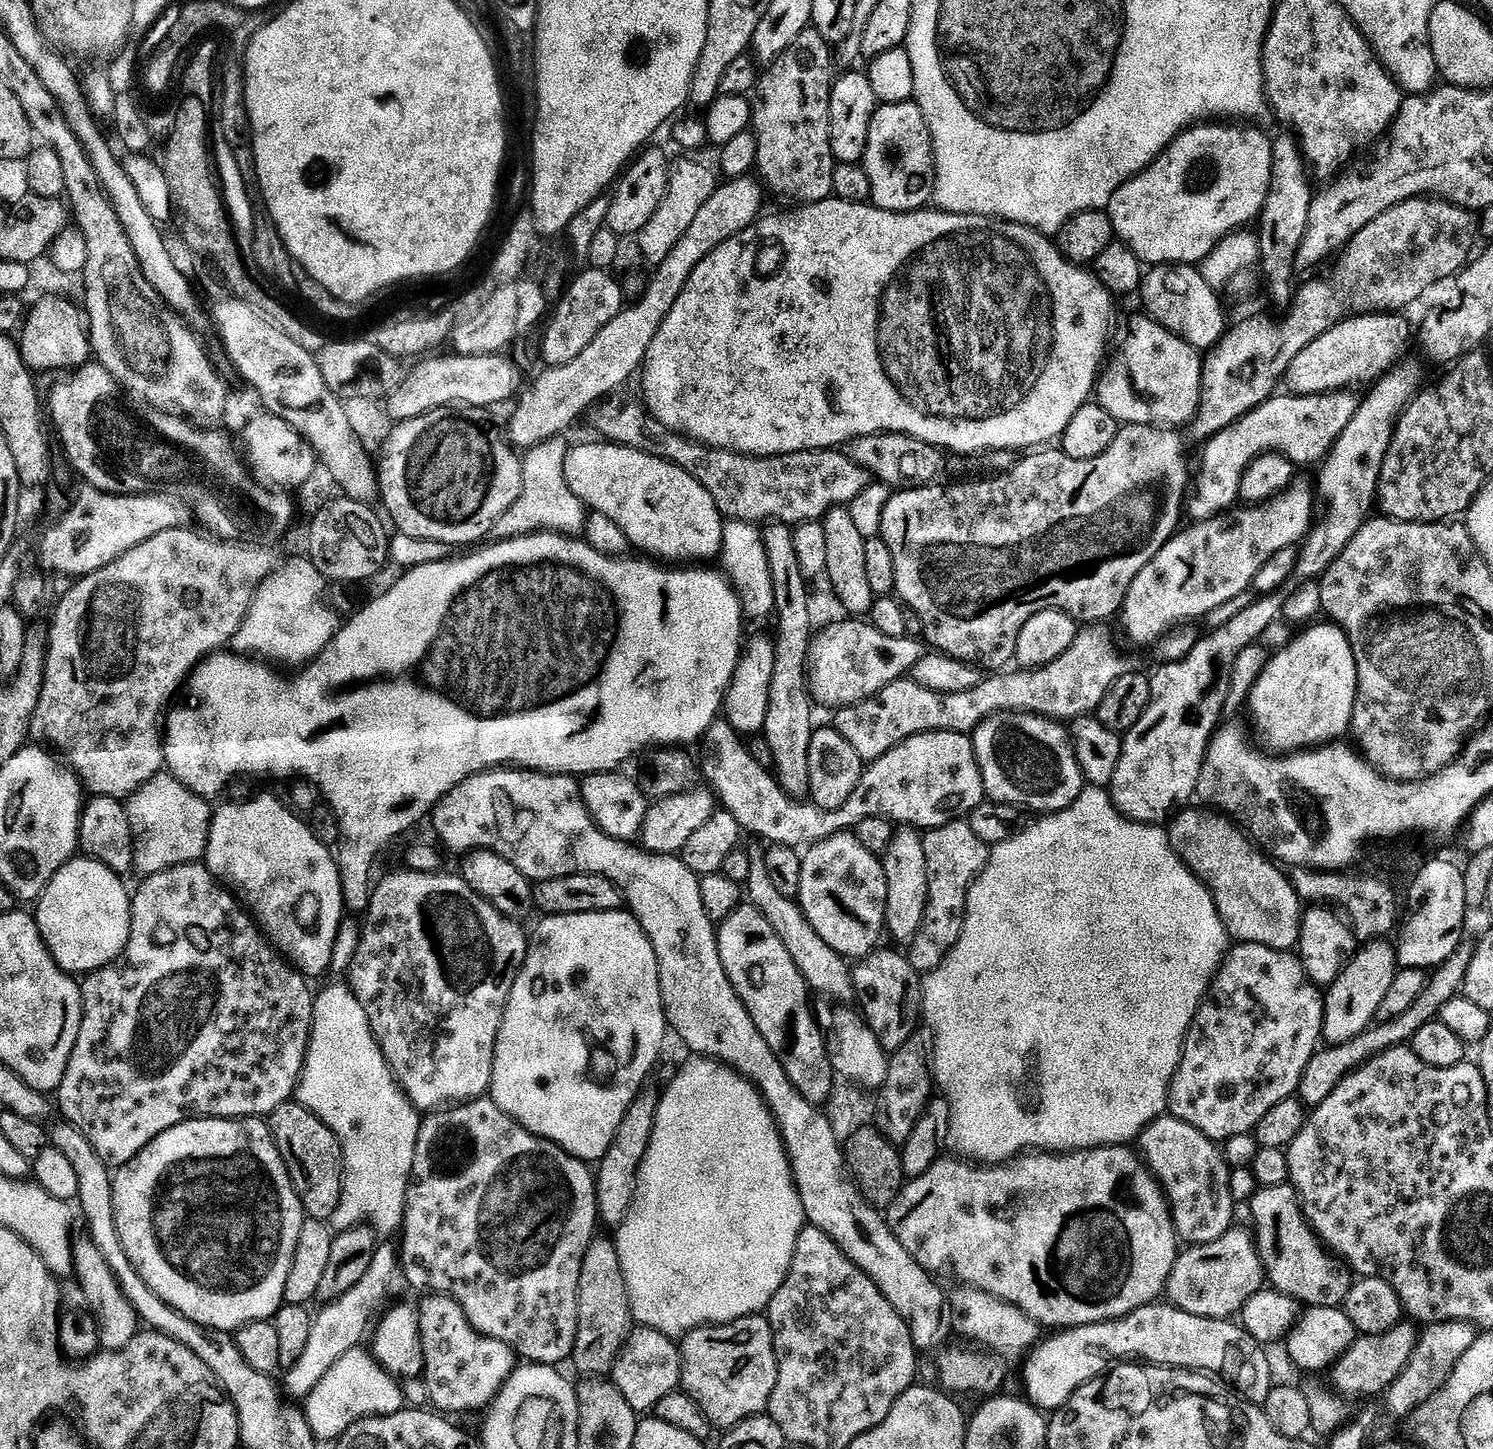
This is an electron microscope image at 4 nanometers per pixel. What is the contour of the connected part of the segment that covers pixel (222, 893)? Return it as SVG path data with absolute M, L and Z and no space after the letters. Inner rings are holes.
M203 863L180 864L167 872L147 877L143 883L132 896L132 925L136 927L136 934L128 939L128 943L132 945L132 968L136 968L136 984L164 984L164 992L160 992L160 996L148 996L148 1008L140 1012L140 1016L144 1016L144 1024L140 1024L140 1028L144 1028L148 1036L144 1036L144 1040L140 1040L140 1048L136 1048L140 1056L128 1058L136 1060L136 1068L120 1068L120 1072L124 1072L124 1088L120 1088L116 1096L91 1096L91 1092L88 1092L88 1104L84 1104L84 1112L80 1112L81 1134L89 1140L98 1158L108 1166L131 1165L151 1140L193 1118L219 1118L227 1122L233 1118L271 1117L275 1108L289 1103L295 1097L312 1030L314 992L308 989L309 981L304 973L293 967L272 947L243 903Z

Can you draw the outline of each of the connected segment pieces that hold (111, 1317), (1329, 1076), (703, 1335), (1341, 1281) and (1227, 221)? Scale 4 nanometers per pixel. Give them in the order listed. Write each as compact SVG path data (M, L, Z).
M91 1238L77 1239L73 1250L74 1280L80 1283L84 1296L88 1299L87 1307L96 1318L100 1329L100 1348L105 1352L120 1352L136 1336L142 1321L136 1315L134 1306L128 1301L120 1279L114 1269L108 1265L107 1258Z
M1470 938L1462 940L1459 944L1458 950L1451 956L1446 963L1440 965L1440 967L1431 973L1431 976L1427 979L1426 986L1421 992L1420 996L1416 998L1416 1002L1404 1012L1404 1014L1398 1016L1398 1018L1378 1026L1369 1027L1362 1035L1358 1035L1351 1039L1350 1042L1331 1045L1317 1051L1312 1056L1310 1062L1307 1064L1307 1068L1303 1074L1303 1080L1300 1083L1298 1089L1299 1099L1304 1102L1305 1105L1315 1108L1321 1104L1334 1092L1337 1085L1341 1083L1351 1073L1356 1071L1361 1064L1367 1064L1369 1060L1380 1055L1388 1048L1395 1048L1405 1045L1408 1041L1411 1041L1414 1034L1435 1020L1440 1015L1440 1010L1446 1002L1450 1001L1463 989L1465 982L1465 976L1469 972L1470 964L1476 956L1477 943Z
M757 1314L754 1316L743 1316L737 1320L731 1320L729 1324L717 1324L715 1326L705 1326L702 1328L693 1328L687 1336L683 1337L678 1344L680 1350L680 1383L683 1391L688 1393L690 1398L694 1398L694 1402L698 1402L698 1406L702 1406L702 1414L706 1414L706 1418L717 1429L727 1430L735 1428L743 1420L748 1420L752 1416L758 1416L767 1413L768 1403L776 1389L776 1379L778 1378L778 1362L776 1361L776 1339L772 1336L772 1324L768 1321L767 1315Z
M1291 1183L1279 1184L1277 1188L1261 1187L1259 1191L1252 1200L1252 1220L1256 1223L1256 1245L1271 1287L1306 1306L1341 1307L1354 1283L1353 1269L1333 1255L1319 1235L1313 1234L1300 1193Z
M1196 126L1181 131L1139 176L1127 180L1112 195L1106 211L1112 219L1115 239L1145 265L1199 265L1218 246L1220 240L1237 229L1251 225L1263 210L1271 186L1273 141L1254 132L1210 128L1212 127Z

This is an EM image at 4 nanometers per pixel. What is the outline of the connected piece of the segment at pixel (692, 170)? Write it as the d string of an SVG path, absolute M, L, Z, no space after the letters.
M673 159L671 161L666 198L658 206L654 218L650 218L650 222L646 222L644 229L634 237L634 243L640 247L641 254L652 263L652 266L662 263L674 250L679 240L686 234L686 230L689 230L694 218L697 217L698 210L701 210L707 199L715 194L718 179L716 180L717 173L713 172L696 160Z

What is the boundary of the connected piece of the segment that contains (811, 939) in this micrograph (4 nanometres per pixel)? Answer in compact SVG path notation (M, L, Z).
M753 855L751 859L750 878L746 885L747 899L748 896L752 899L749 900L751 907L757 908L766 918L766 922L770 922L770 926L774 926L778 938L782 938L782 946L786 946L786 950L790 950L790 958L794 958L794 966L798 966L802 978L813 993L820 992L816 994L833 998L838 1002L851 1001L854 996L853 969L850 967L849 961L838 955L830 946L826 946L826 942L822 942L818 930L814 930L814 926L810 926L810 922L804 917L804 911L793 897L781 894L777 890L774 882L770 879L770 870L766 868L763 855Z

